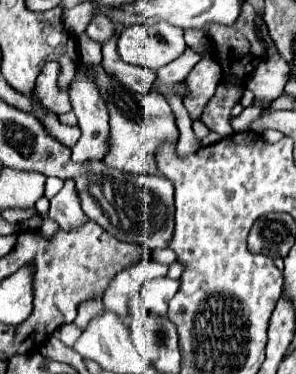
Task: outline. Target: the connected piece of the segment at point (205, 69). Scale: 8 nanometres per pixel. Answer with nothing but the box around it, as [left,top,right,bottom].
[183,57,223,119]

